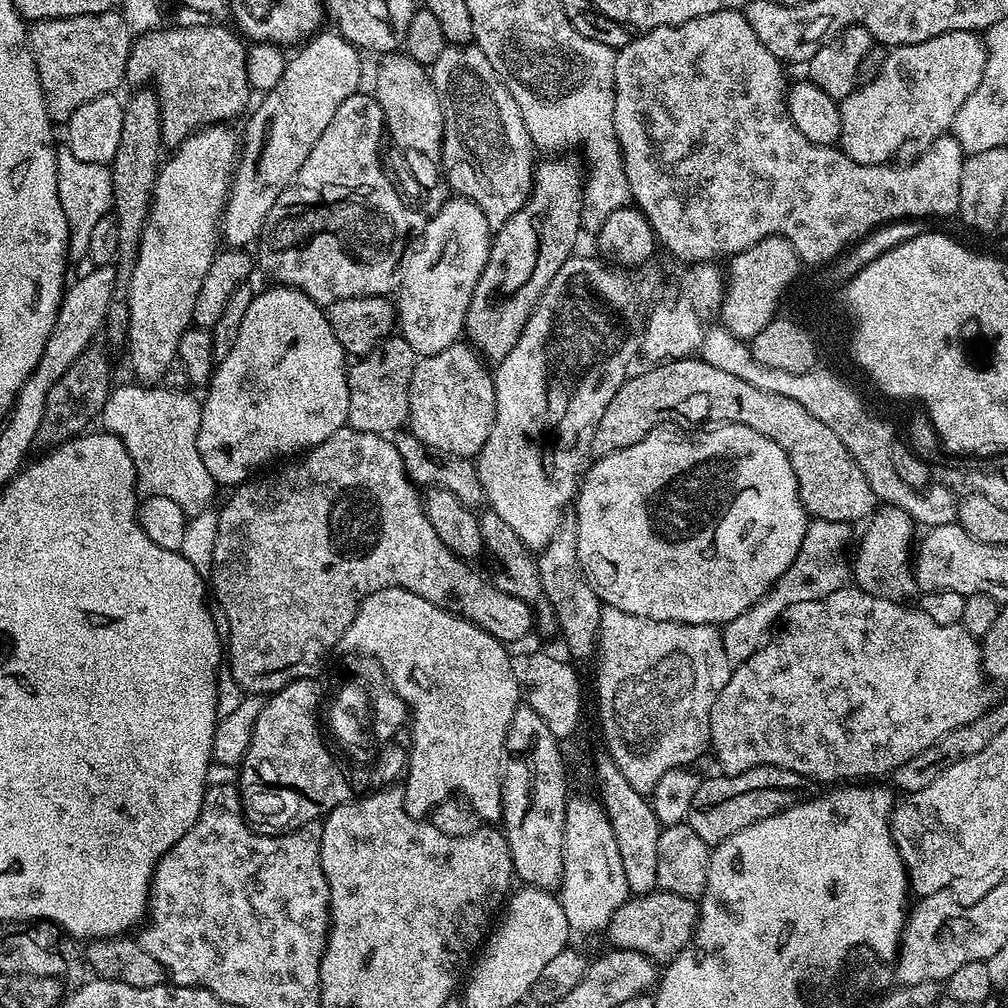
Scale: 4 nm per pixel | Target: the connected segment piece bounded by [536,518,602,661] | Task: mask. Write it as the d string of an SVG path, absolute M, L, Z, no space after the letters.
M575 519L561 520L560 528L550 538L547 546L539 549L536 565L538 574L542 578L544 596L556 612L559 635L561 637L564 635L564 644L569 652L567 655L573 661L591 661L596 655L596 635L600 629L602 605L578 562Z

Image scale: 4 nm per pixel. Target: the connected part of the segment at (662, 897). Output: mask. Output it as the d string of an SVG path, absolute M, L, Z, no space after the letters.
M655 890L627 899L609 921L606 935L613 949L640 952L654 962L666 962L691 943L698 920L699 905L691 897Z

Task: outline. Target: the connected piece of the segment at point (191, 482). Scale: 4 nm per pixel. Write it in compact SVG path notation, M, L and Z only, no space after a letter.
M131 383L109 391L98 420L104 423L103 431L117 436L126 446L136 471L137 493L141 497L170 498L189 514L207 509L218 485L198 454L201 401L195 400L188 390L176 392L173 388Z

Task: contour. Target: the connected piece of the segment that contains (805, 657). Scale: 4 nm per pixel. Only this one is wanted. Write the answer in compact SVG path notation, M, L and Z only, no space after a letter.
M847 586L826 595L820 601L798 602L790 606L781 614L778 627L764 640L756 653L733 667L730 682L722 686L722 694L718 694L710 710L710 752L716 755L720 763L719 771L730 776L769 764L805 776L809 782L821 780L828 784L824 786L832 786L837 782L856 782L861 778L884 778L902 766L902 762L910 762L914 754L922 754L926 746L934 746L942 734L950 734L950 730L958 730L958 726L966 726L966 722L974 722L974 718L982 715L986 707L984 684L984 663L980 657L977 637L971 636L960 624L938 626L938 622L921 612L919 607Z

